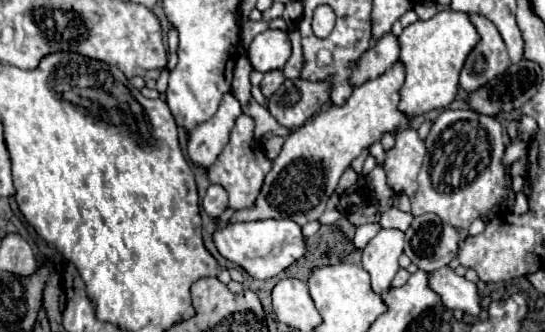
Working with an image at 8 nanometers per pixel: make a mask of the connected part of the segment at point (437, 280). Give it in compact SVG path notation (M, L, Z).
M441 267L427 273L429 287L439 295L441 303L449 309L461 309L471 315L479 315L479 291L475 283L459 277L451 267Z

